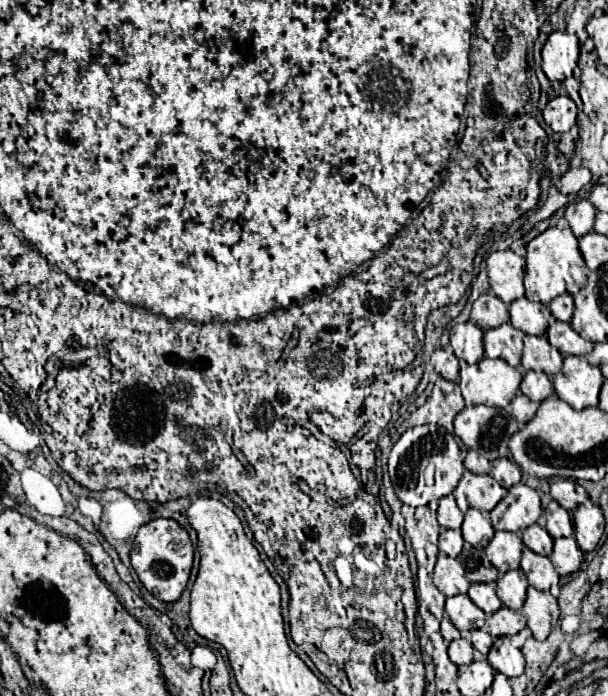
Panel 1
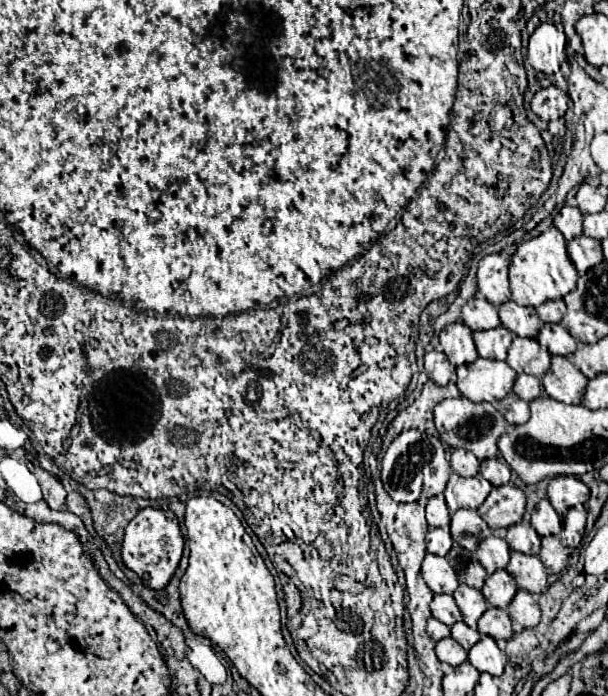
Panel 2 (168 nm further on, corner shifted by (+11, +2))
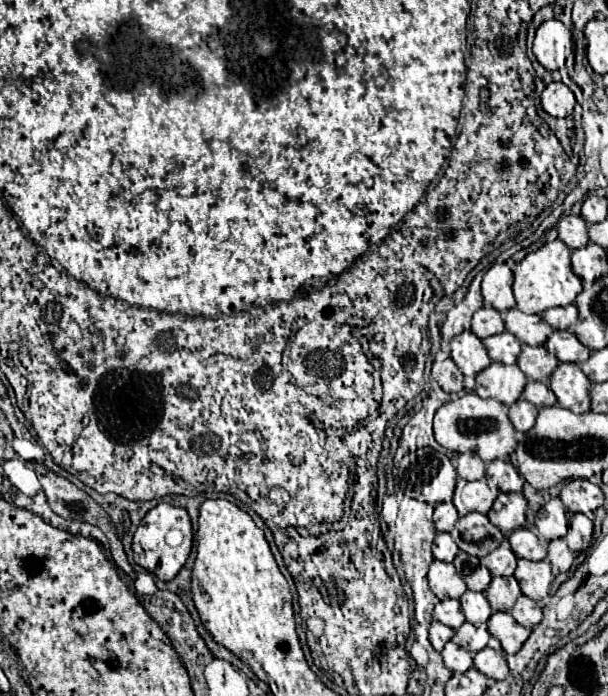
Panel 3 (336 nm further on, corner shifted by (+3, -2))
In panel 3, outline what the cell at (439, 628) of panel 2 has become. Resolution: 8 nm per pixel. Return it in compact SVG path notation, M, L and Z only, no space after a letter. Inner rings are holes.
M433 621L431 627L429 627L429 641L431 641L433 649L435 649L435 651L441 651L441 649L445 647L445 643L451 641L453 633L455 633L455 631L453 631L451 627L447 627L447 625L439 623L439 621Z

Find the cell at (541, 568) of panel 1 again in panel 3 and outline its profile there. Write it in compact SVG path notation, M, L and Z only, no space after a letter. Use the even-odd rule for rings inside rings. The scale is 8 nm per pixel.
M519 559L519 565L515 569L515 579L521 585L523 595L527 595L533 601L539 601L549 595L553 573L547 559L543 561L527 561Z

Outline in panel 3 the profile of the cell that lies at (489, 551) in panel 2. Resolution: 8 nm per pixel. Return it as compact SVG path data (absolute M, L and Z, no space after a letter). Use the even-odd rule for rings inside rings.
M503 541L495 551L491 551L489 555L485 555L483 559L481 559L481 563L489 569L489 573L493 575L493 577L509 577L509 575L513 575L513 571L515 571L515 567L517 567L517 557L515 557L515 553L511 551L511 547L509 547L509 543L507 541Z

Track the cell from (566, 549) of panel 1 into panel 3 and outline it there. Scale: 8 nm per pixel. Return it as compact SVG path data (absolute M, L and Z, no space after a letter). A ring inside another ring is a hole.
M555 539L549 543L549 553L547 553L547 561L551 563L551 569L555 575L569 571L569 567L573 565L575 553L567 547L565 539Z

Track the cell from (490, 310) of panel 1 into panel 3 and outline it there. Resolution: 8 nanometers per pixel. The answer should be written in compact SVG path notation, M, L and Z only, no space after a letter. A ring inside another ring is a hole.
M485 305L485 307L481 307L479 311L473 313L471 331L479 339L485 339L485 337L491 337L491 335L497 335L497 333L505 331L505 325L503 325L503 319L501 319L499 311L489 307L489 305Z

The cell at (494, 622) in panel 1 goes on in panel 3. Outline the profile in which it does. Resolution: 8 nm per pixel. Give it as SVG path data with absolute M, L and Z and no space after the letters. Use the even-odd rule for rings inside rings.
M507 611L493 613L487 621L487 627L489 627L489 633L501 641L501 647L507 655L517 653L531 633L529 629L519 625Z

